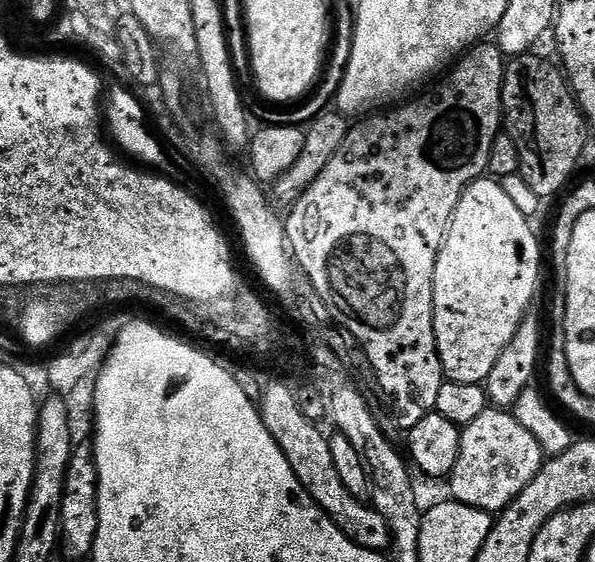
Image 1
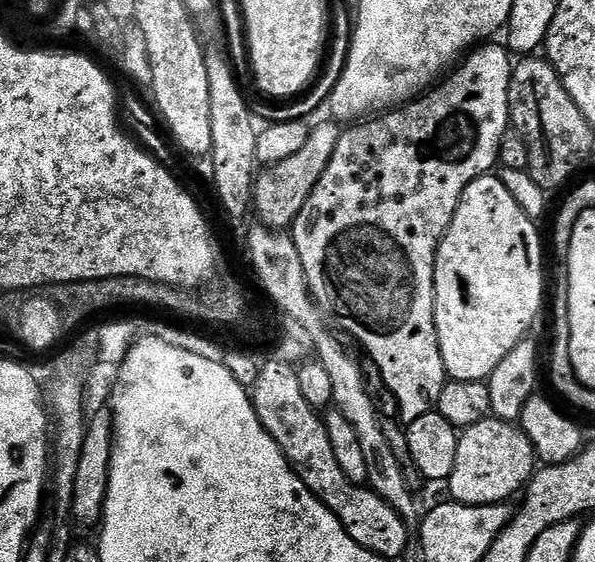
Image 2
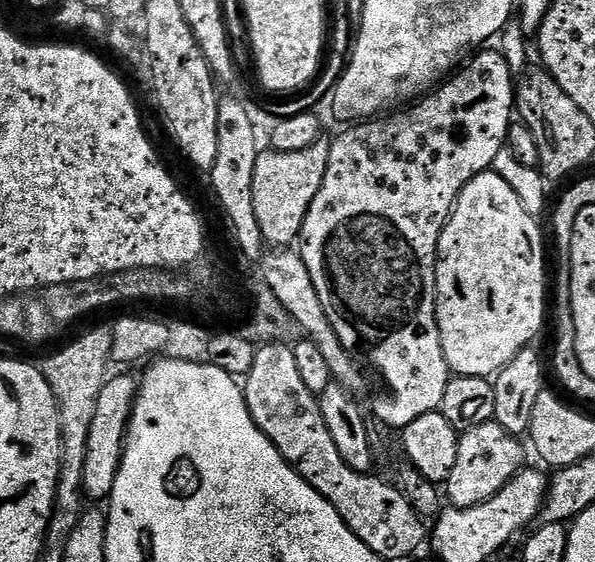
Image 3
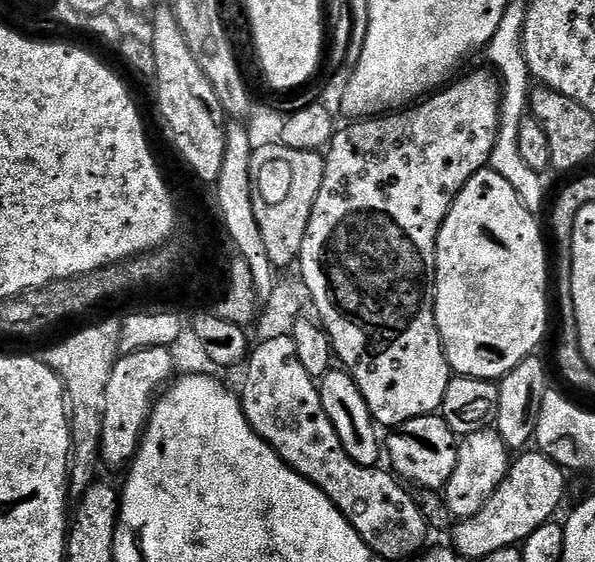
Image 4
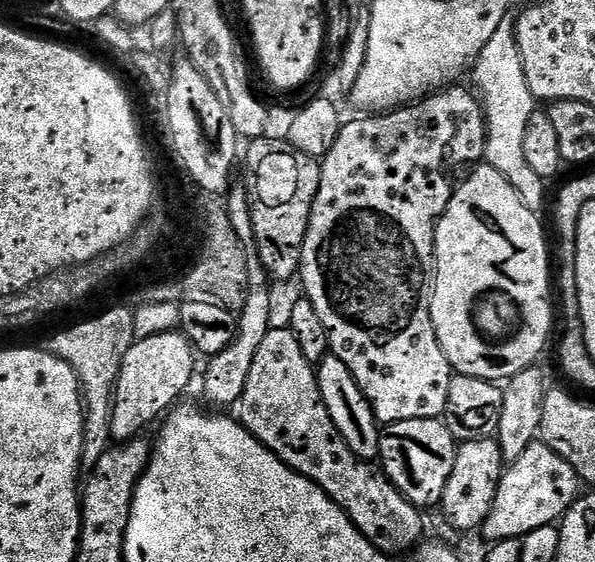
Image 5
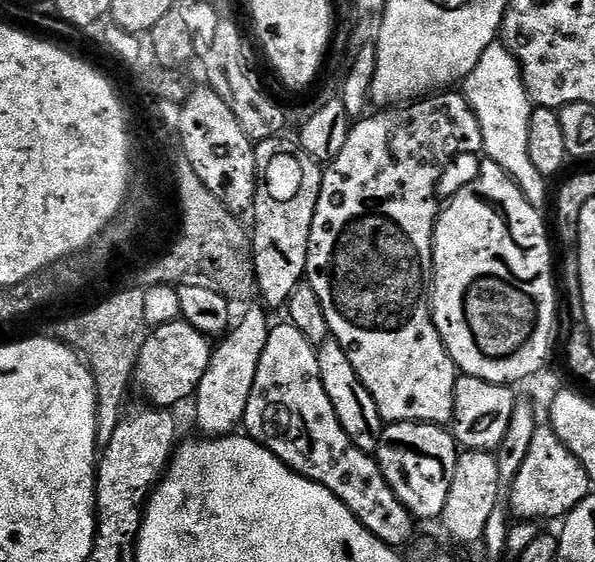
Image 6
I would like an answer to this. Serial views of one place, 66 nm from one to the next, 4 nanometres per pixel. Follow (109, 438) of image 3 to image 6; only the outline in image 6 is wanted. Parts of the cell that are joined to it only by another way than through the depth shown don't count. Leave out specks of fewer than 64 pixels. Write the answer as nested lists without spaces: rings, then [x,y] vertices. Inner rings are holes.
[[[182,318],[153,327],[136,359],[135,387],[140,387],[148,399],[145,401],[158,409],[172,410],[175,409],[175,404],[180,404],[183,400],[191,401],[196,395],[198,382],[202,382],[202,374],[206,374],[206,366],[210,366],[213,347],[213,341],[209,337],[203,336],[197,328],[190,326]]]

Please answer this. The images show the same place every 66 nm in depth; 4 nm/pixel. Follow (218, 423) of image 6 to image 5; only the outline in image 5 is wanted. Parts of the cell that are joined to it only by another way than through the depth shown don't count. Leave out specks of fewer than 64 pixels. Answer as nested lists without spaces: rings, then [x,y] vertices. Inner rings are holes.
[[[249,255],[249,276],[247,278],[248,293],[245,298],[245,306],[238,312],[236,322],[236,340],[222,350],[222,354],[211,357],[207,361],[208,373],[204,376],[204,396],[212,405],[220,410],[228,410],[228,407],[239,405],[242,394],[246,390],[246,378],[250,378],[250,366],[254,366],[254,354],[258,354],[258,346],[266,338],[266,334],[272,329],[271,306],[274,297],[273,281],[264,268],[264,262],[259,255]]]

